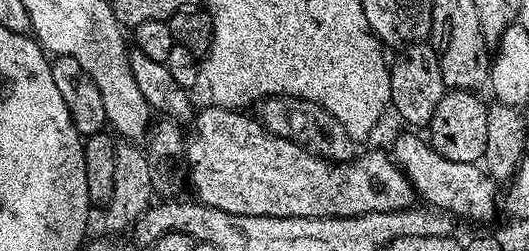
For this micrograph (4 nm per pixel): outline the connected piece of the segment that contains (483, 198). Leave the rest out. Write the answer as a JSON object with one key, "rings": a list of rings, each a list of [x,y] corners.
{"rings":[[[414,134],[400,135],[394,144],[392,156],[409,178],[415,193],[431,207],[442,208],[459,219],[468,218],[478,222],[493,216],[498,186],[481,165],[452,162],[435,151],[423,137],[420,139]]]}

